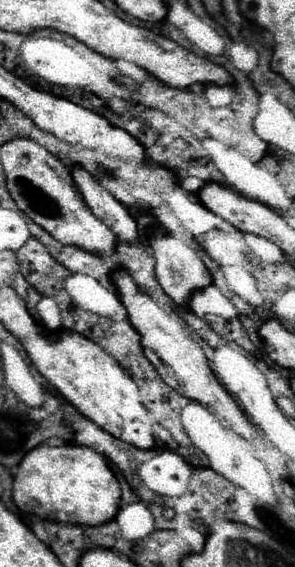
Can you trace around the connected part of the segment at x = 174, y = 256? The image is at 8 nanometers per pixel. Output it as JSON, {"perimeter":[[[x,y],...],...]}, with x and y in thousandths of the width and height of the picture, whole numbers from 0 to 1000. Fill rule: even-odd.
{"perimeter":[[[515,404],[502,411],[502,429],[508,429],[515,450],[529,453],[529,489],[536,489],[536,499],[549,503],[549,510],[603,538],[631,534],[631,527],[637,527],[651,510],[678,510],[678,506],[692,506],[692,503],[705,503],[719,496],[705,474],[692,471],[692,464],[671,453],[671,446],[644,432],[631,432],[617,422],[597,422],[576,411],[556,411],[542,404]]]}

